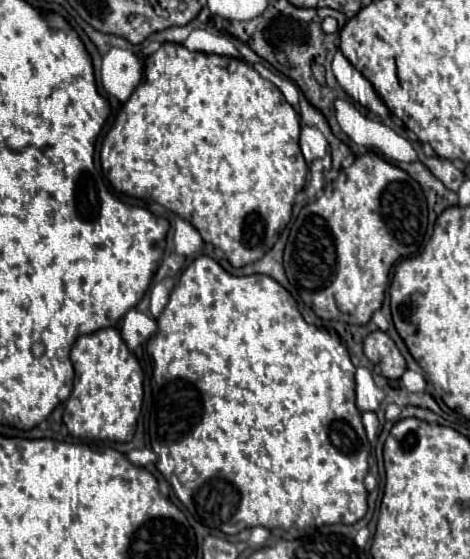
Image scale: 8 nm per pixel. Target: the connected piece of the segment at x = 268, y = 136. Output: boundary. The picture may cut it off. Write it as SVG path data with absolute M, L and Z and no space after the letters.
M165 42L155 54L151 54L145 60L145 80L137 86L137 90L125 102L125 106L123 106L121 114L117 116L113 128L105 136L103 146L101 146L101 170L107 176L107 180L111 182L115 192L133 196L133 198L141 198L141 200L153 200L153 202L165 206L167 210L175 212L177 216L193 222L193 226L199 230L201 238L207 244L221 248L225 252L227 260L231 262L231 266L241 268L241 266L247 266L247 264L263 258L263 254L273 248L281 230L291 220L293 200L295 200L297 192L305 186L307 172L309 172L309 166L307 166L307 162L301 154L301 148L299 148L299 132L301 132L299 114L283 98L281 90L273 82L261 78L255 68L247 66L247 62L227 58L227 56L211 56L211 54L203 54L203 52L189 52L181 44Z

